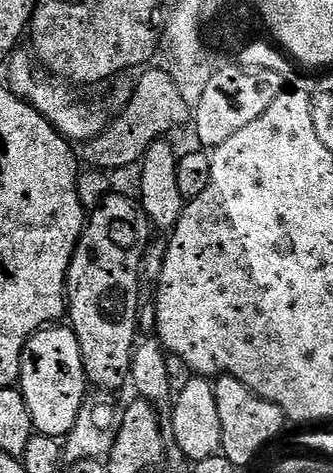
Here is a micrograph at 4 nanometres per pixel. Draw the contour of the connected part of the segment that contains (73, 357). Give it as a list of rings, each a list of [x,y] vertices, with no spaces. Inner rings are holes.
[[[52,325],[32,335],[19,358],[17,390],[23,395],[32,428],[38,434],[62,440],[70,433],[89,392],[79,342],[70,326]]]

